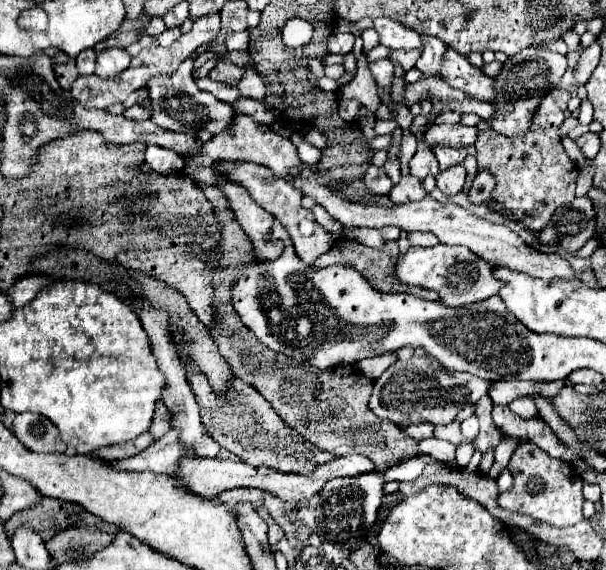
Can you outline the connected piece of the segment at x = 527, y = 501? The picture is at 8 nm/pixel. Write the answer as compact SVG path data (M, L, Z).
M524 440L520 446L514 450L508 470L514 476L514 486L498 496L498 504L504 510L510 512L522 512L526 516L532 516L536 520L554 524L554 526L574 526L582 516L582 478L576 474L576 470L562 460L556 460L548 456L548 452L540 450L534 442Z

